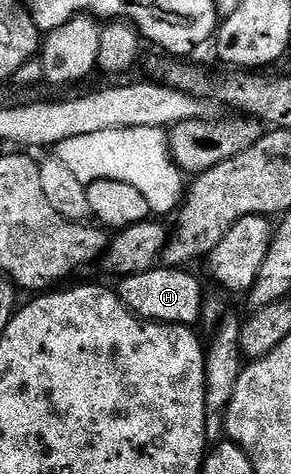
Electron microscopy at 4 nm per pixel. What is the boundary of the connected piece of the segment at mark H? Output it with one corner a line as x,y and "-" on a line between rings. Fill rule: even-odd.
159,265
153,267
151,271
127,275
117,284
116,290
118,296
122,298
122,303
130,312
140,319
149,319
152,323
178,323
182,327
188,327
197,324
202,319
202,305
204,294
202,295
202,283
194,275
189,275
189,270
179,269
177,267
167,267

